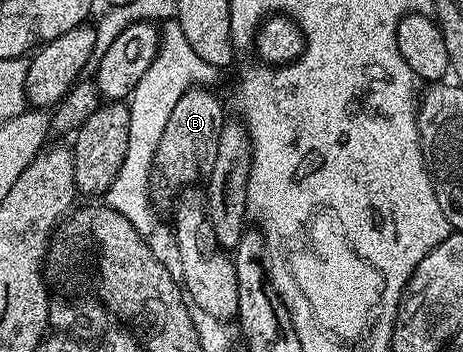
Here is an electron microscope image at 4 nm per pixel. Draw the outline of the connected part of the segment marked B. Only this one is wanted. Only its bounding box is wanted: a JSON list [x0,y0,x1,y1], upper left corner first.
[153,86,226,192]

